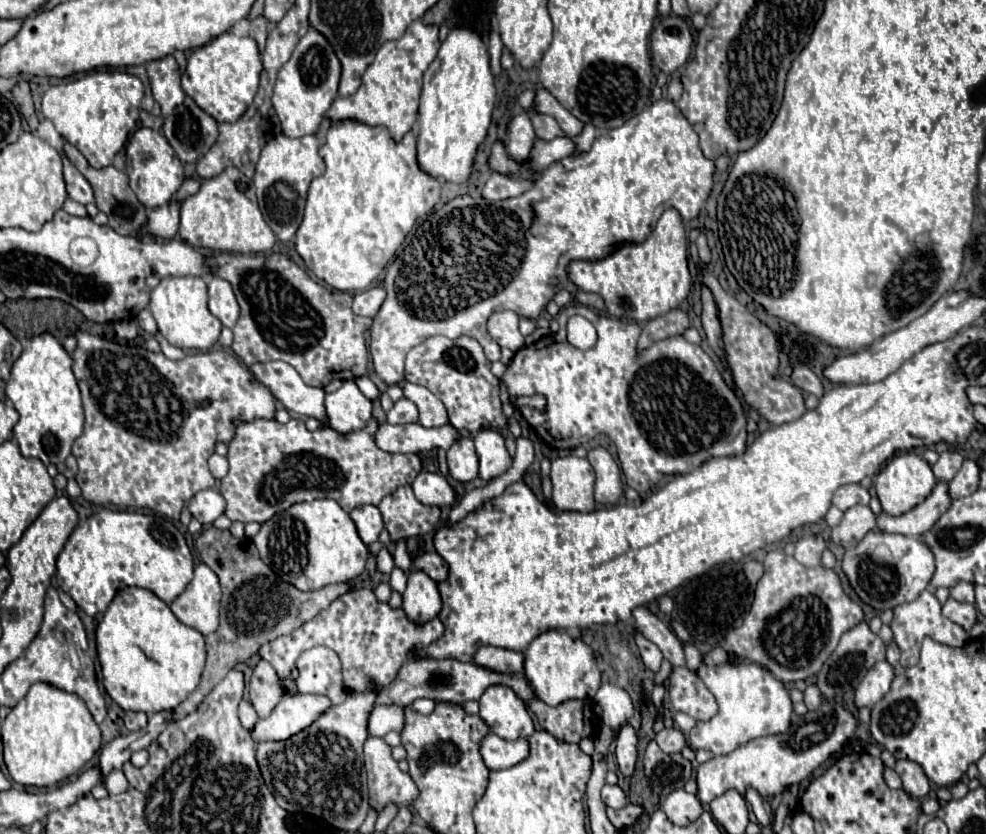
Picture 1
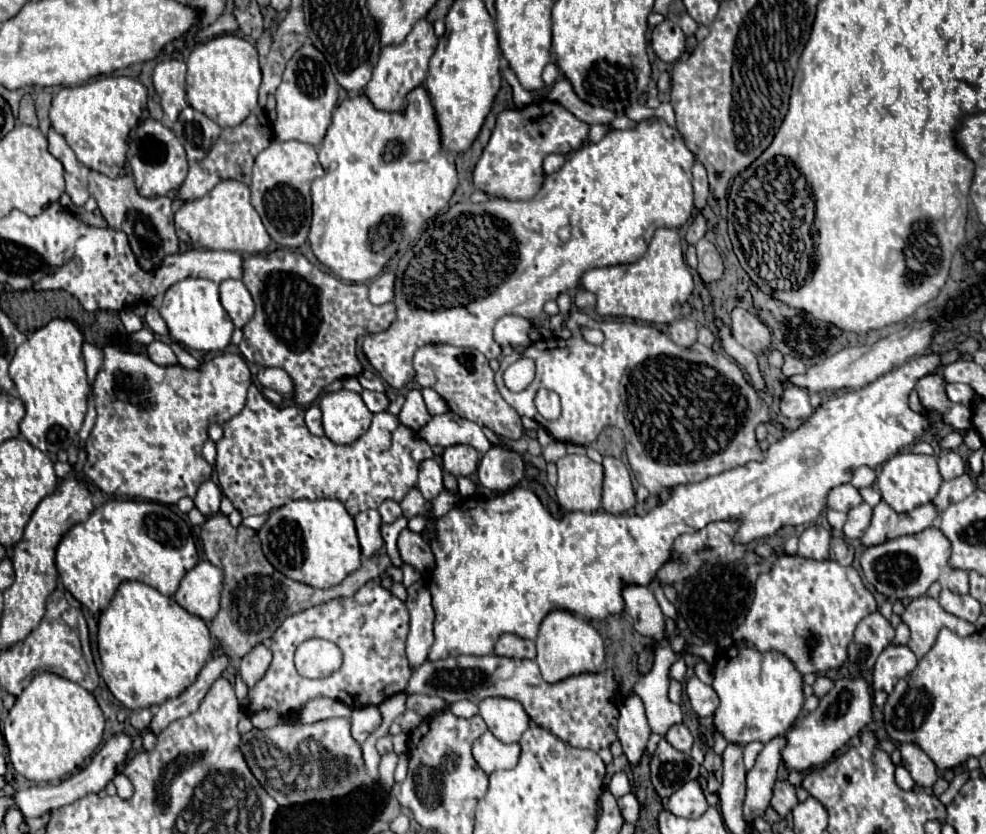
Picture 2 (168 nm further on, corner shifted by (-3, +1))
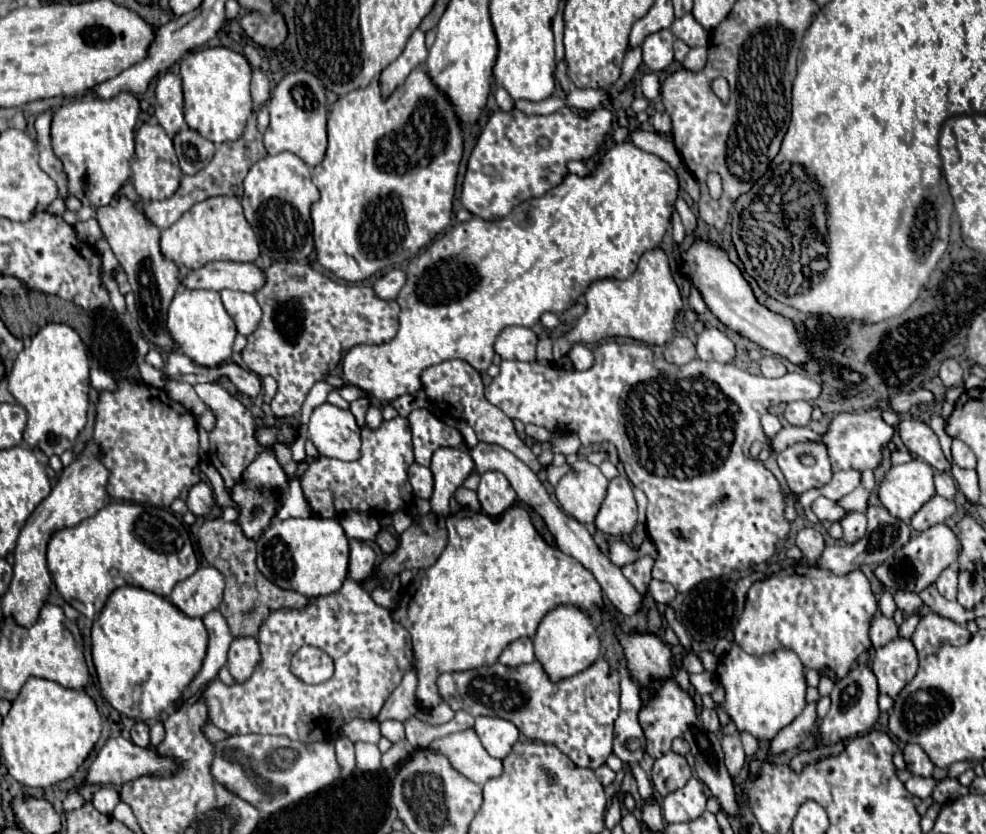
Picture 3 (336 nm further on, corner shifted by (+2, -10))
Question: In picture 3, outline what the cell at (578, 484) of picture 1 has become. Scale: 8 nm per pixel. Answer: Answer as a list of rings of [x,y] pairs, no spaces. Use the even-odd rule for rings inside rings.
[[[578,458],[570,472],[564,474],[556,486],[556,500],[560,508],[576,518],[580,524],[594,524],[600,504],[606,496],[608,478],[602,476],[598,466]]]

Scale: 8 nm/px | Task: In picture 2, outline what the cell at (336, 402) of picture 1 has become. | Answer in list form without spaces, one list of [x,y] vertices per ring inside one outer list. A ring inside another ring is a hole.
[[[347,389],[325,393],[319,401],[319,409],[323,413],[321,425],[325,429],[325,437],[337,445],[349,445],[361,437],[369,429],[373,417],[361,395]]]

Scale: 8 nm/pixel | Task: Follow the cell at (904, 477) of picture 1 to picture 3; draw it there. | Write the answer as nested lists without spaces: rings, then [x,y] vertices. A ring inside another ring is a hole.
[[[918,458],[908,464],[892,466],[878,488],[878,498],[884,508],[904,522],[908,522],[934,494],[932,466]]]

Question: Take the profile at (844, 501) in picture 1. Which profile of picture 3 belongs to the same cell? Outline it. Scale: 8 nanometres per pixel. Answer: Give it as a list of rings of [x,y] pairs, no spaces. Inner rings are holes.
[[[824,496],[814,500],[812,510],[814,510],[814,514],[818,516],[820,522],[840,522],[846,516],[846,510],[838,502],[828,500]]]

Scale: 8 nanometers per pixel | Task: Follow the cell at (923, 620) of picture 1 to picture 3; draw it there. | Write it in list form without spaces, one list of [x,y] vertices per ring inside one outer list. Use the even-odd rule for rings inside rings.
[[[928,612],[920,618],[910,640],[912,640],[918,656],[924,658],[924,656],[936,654],[940,650],[940,646],[944,646],[944,644],[952,644],[952,646],[966,644],[970,640],[970,632],[964,626],[960,626],[948,618]]]

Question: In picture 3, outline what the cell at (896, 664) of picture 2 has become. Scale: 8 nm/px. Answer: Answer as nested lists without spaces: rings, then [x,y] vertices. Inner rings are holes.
[[[894,638],[876,650],[872,672],[878,678],[880,694],[896,698],[898,692],[916,676],[918,656],[916,648],[906,638]]]

